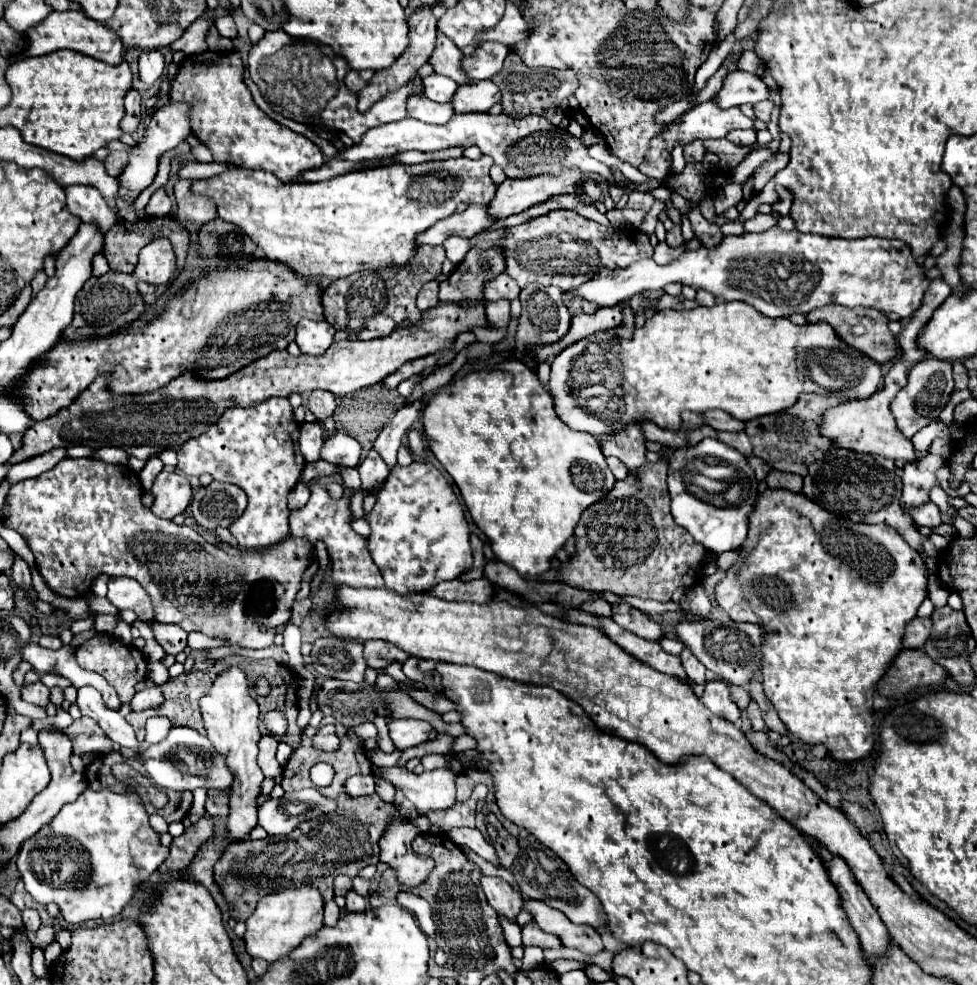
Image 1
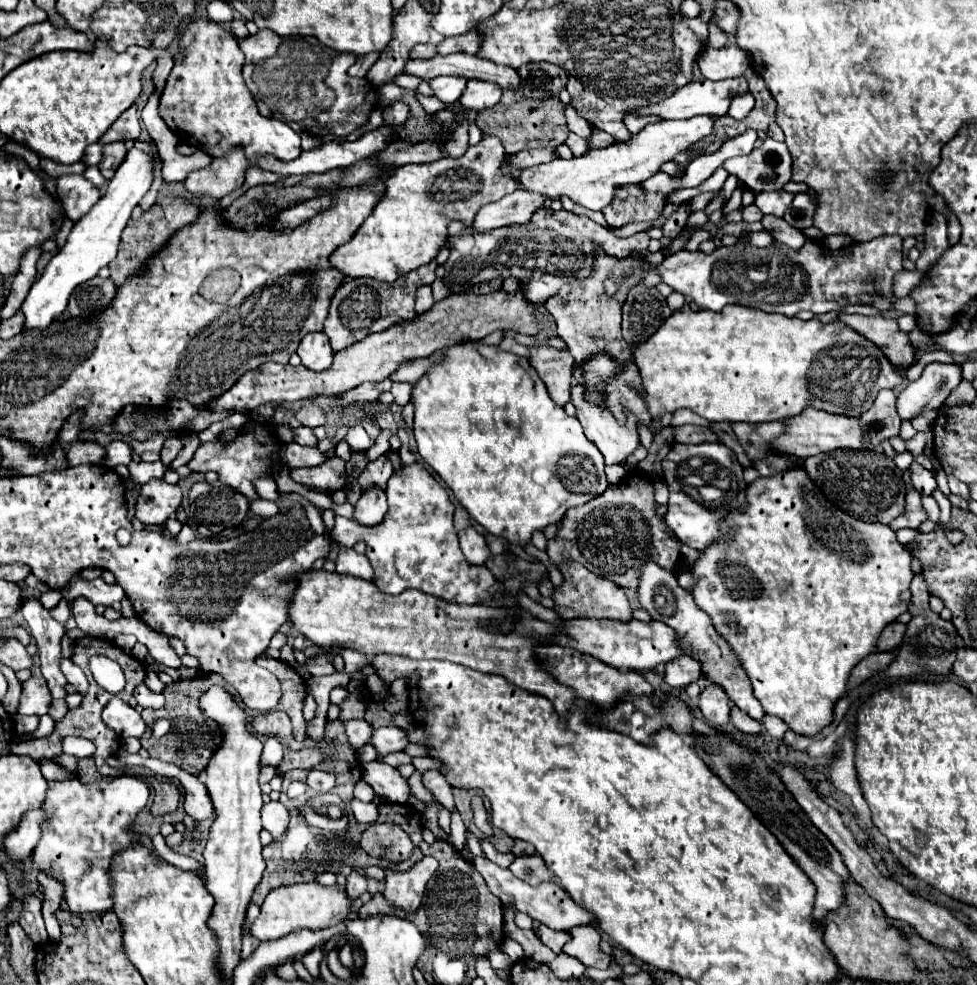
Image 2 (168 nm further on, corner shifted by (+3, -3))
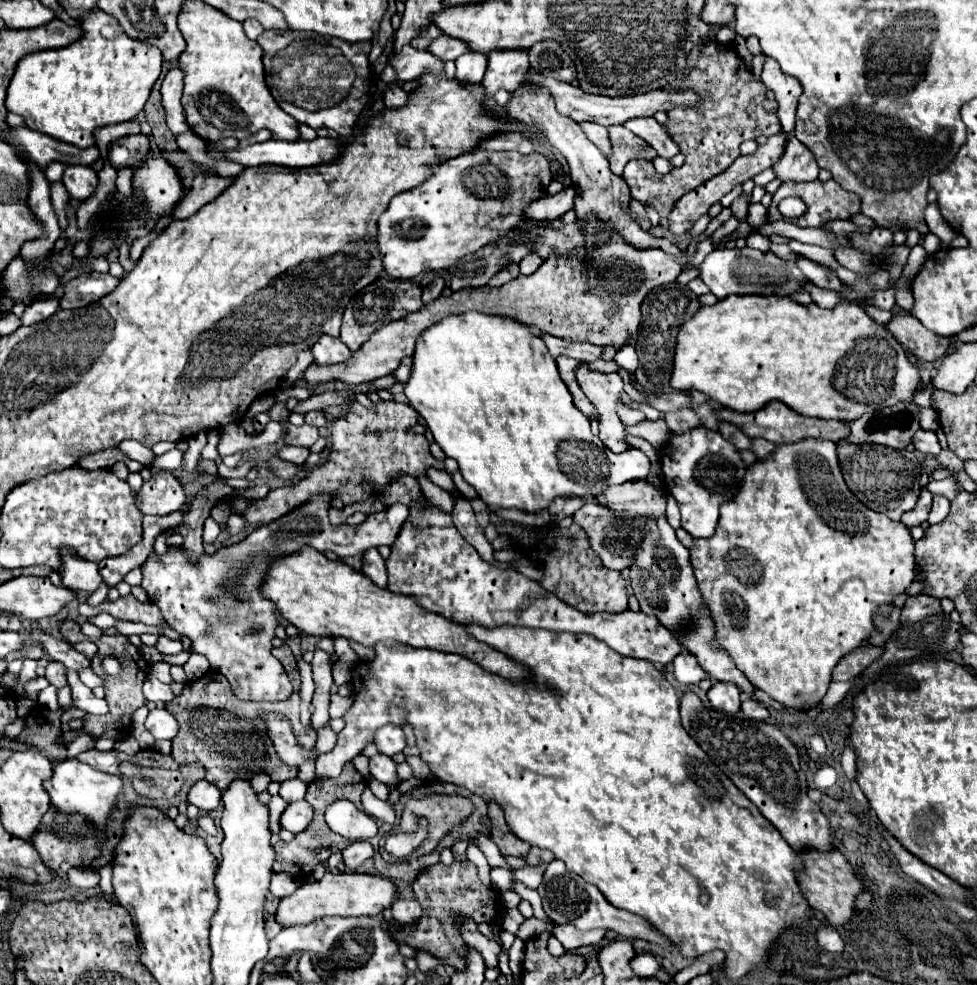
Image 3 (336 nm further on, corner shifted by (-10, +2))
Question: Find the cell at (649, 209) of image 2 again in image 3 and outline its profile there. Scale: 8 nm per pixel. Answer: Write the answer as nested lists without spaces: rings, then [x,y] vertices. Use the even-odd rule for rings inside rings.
[[[717,40],[707,42],[697,66],[673,86],[673,90],[677,92],[683,88],[691,88],[693,92],[699,92],[699,96],[703,96],[703,104],[695,104],[695,108],[671,108],[667,112],[669,120],[665,124],[665,130],[685,156],[683,166],[663,176],[657,174],[652,162],[639,159],[629,162],[623,171],[623,180],[627,182],[631,196],[637,198],[641,204],[655,208],[661,218],[669,216],[675,202],[683,194],[711,180],[711,176],[725,172],[733,164],[733,160],[739,158],[739,144],[743,140],[781,132],[775,112],[775,100],[767,100],[761,78],[753,76],[753,72],[747,70],[733,44],[719,44]]]

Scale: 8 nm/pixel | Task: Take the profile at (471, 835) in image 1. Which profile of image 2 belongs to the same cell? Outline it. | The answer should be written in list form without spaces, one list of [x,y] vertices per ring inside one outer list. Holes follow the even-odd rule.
[[[480,855],[480,857],[474,857],[474,865],[478,869],[478,873],[484,877],[484,881],[488,883],[490,891],[500,897],[502,903],[512,903],[518,911],[522,913],[528,913],[532,919],[538,919],[542,925],[550,927],[550,929],[556,929],[556,931],[568,931],[576,925],[588,925],[588,923],[594,923],[594,915],[588,913],[586,909],[578,907],[570,895],[566,891],[562,891],[558,887],[558,883],[540,883],[538,887],[532,887],[528,883],[524,883],[522,879],[514,877],[510,869],[502,869],[498,867],[496,863],[492,863],[488,857]]]

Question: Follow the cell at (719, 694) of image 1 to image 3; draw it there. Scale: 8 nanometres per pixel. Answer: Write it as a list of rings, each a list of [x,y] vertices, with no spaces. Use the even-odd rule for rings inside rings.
[[[715,682],[711,686],[711,690],[707,692],[707,696],[709,696],[709,702],[715,710],[727,712],[727,714],[739,712],[741,700],[739,700],[739,688],[735,688],[735,684]]]

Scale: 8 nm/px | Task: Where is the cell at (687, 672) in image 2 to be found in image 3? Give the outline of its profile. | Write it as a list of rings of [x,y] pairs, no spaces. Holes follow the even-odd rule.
[[[683,650],[679,656],[675,656],[673,674],[675,674],[677,682],[681,682],[681,684],[699,684],[701,680],[707,678],[707,672],[703,672],[703,668],[695,660],[695,656],[691,656],[687,650]]]

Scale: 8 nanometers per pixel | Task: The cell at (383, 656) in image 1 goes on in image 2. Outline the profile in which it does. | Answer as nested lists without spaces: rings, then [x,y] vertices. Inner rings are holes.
[[[344,649],[342,659],[344,659],[344,669],[348,673],[362,671],[366,665],[370,665],[370,657],[366,657],[364,653],[354,653],[354,649]]]

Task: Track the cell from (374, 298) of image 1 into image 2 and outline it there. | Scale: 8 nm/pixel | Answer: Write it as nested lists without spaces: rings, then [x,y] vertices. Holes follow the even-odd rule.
[[[436,259],[430,261],[430,265],[422,265],[420,269],[414,269],[408,275],[398,277],[398,281],[394,281],[390,285],[386,285],[382,281],[374,281],[370,277],[344,281],[332,295],[330,313],[324,323],[324,333],[328,335],[332,349],[342,351],[344,347],[364,339],[370,333],[384,331],[384,329],[396,325],[398,321],[410,321],[416,315],[414,313],[416,291],[422,285],[430,285],[436,279],[434,271],[436,271]]]

